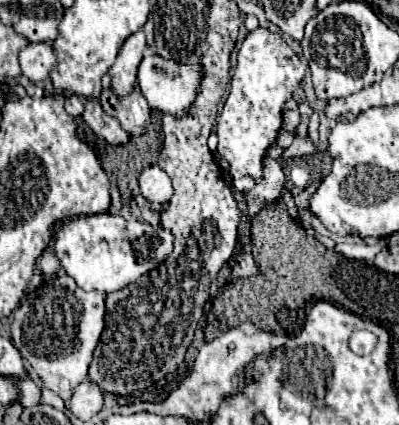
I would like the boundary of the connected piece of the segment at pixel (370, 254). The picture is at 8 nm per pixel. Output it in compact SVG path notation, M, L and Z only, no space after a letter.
M378 240L378 244L368 246L368 244L336 244L334 248L336 252L344 254L350 260L374 260L374 256L382 250L382 240Z

